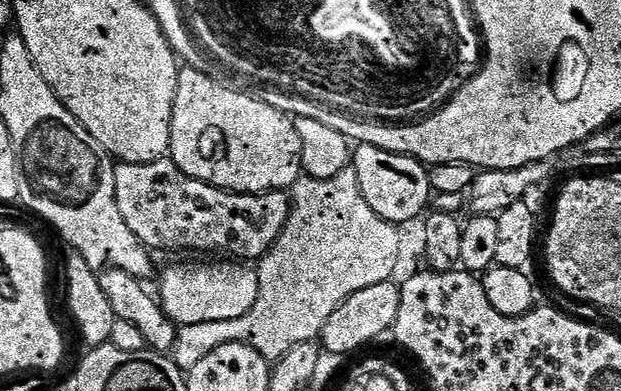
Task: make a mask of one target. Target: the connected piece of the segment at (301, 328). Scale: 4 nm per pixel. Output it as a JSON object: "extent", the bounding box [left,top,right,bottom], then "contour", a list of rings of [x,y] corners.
{"extent":[171,169,401,373],"contour":[[[350,169],[330,179],[298,179],[291,191],[289,224],[256,268],[261,288],[253,308],[243,317],[235,317],[231,321],[181,327],[177,335],[177,346],[171,353],[172,358],[187,373],[219,345],[245,343],[248,347],[254,347],[264,359],[276,361],[301,343],[314,342],[327,325],[331,313],[335,313],[335,309],[339,309],[347,297],[359,293],[359,289],[388,283],[394,278],[397,262],[401,259],[401,235],[397,231],[400,230],[394,224],[379,217],[379,213],[367,205],[367,197],[363,197],[356,171]]]}

